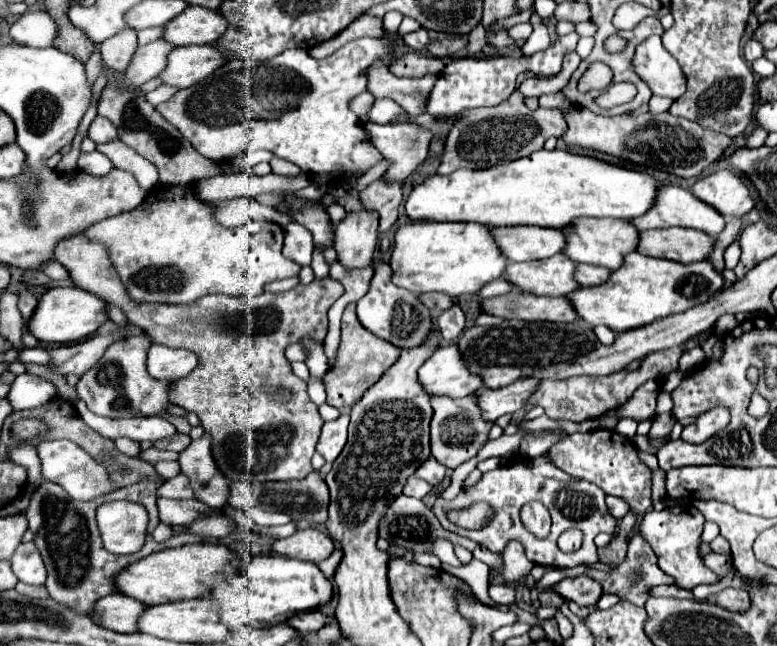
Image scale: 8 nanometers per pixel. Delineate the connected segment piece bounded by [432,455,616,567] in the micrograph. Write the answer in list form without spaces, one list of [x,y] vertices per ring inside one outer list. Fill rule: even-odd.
[[[540,455],[540,457],[532,459],[532,467],[530,467],[530,461],[518,459],[518,461],[504,463],[502,467],[498,467],[498,469],[490,471],[490,473],[484,473],[482,479],[476,485],[462,489],[456,499],[446,501],[446,499],[438,497],[434,507],[432,507],[432,511],[434,511],[434,515],[438,517],[438,521],[440,521],[440,525],[444,529],[448,529],[452,533],[458,533],[462,537],[468,537],[468,539],[488,547],[490,551],[502,553],[506,549],[506,545],[514,539],[514,541],[522,543],[526,557],[530,561],[538,563],[538,565],[576,567],[576,565],[584,565],[584,563],[596,563],[598,555],[596,555],[594,537],[598,533],[602,533],[602,531],[604,533],[614,533],[614,529],[616,529],[616,519],[610,513],[606,513],[608,509],[606,509],[604,497],[606,495],[604,495],[604,491],[598,485],[582,481],[582,479],[574,479],[574,477],[562,473],[558,467],[550,465],[550,461],[546,461],[546,455]],[[534,499],[542,501],[550,509],[550,515],[552,515],[552,531],[550,531],[550,535],[544,541],[530,541],[530,533],[526,533],[524,525],[520,523],[520,507],[522,507],[522,503],[528,503],[528,501],[534,501]],[[474,501],[490,503],[492,509],[494,509],[494,515],[478,531],[458,531],[458,527],[452,525],[444,517],[444,507],[446,509],[462,509],[462,507],[472,505]],[[570,527],[576,527],[576,529],[580,529],[584,533],[582,547],[576,553],[560,553],[558,545],[556,545],[556,539],[558,539],[558,535],[562,531],[566,531]]]

